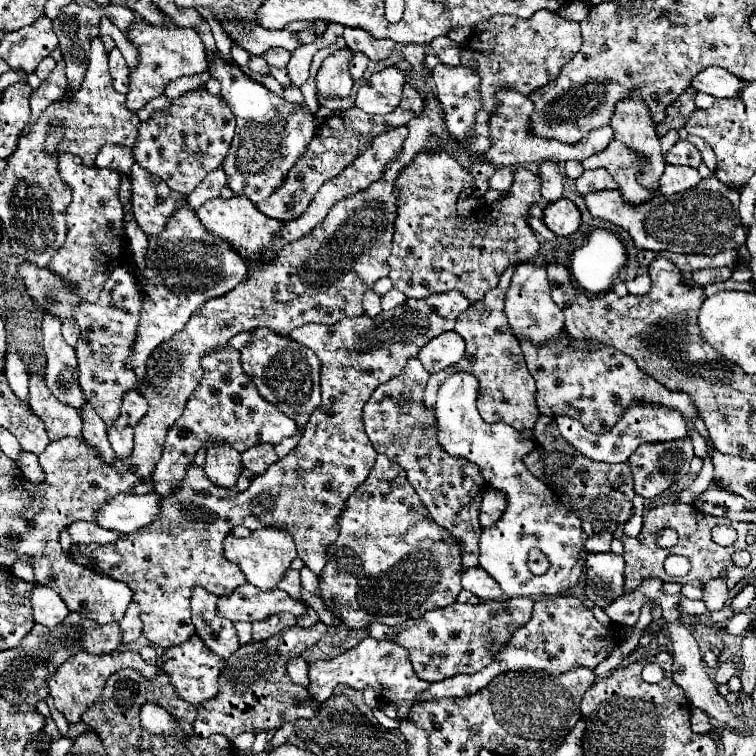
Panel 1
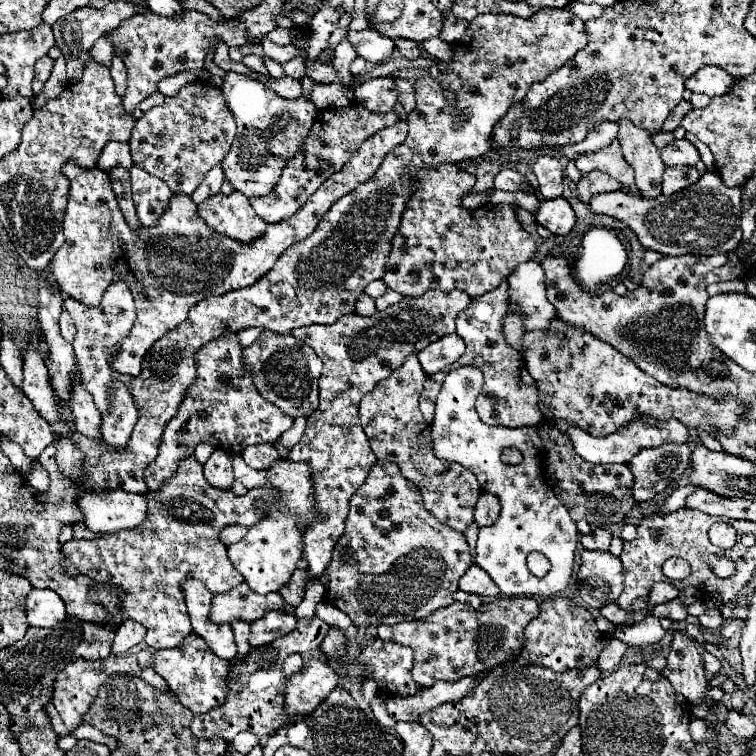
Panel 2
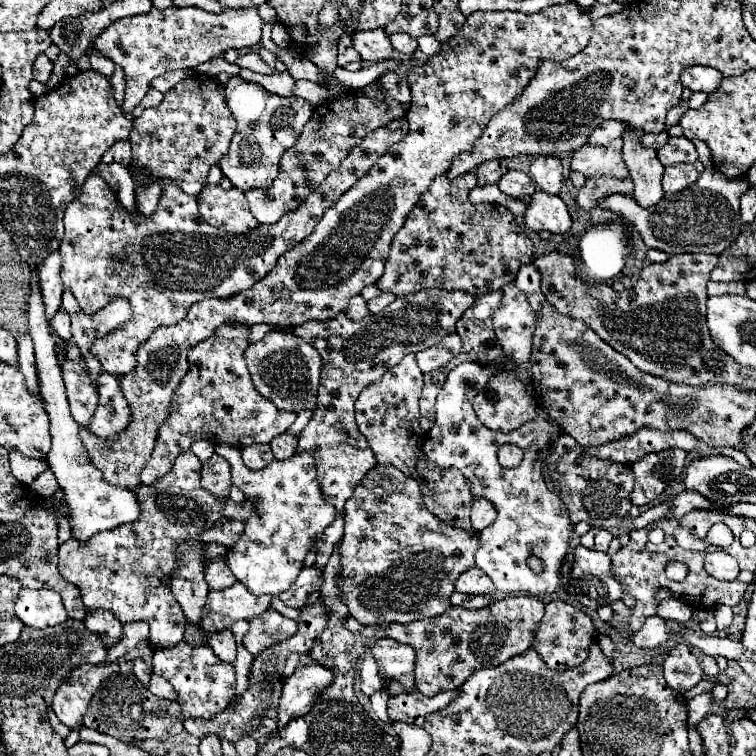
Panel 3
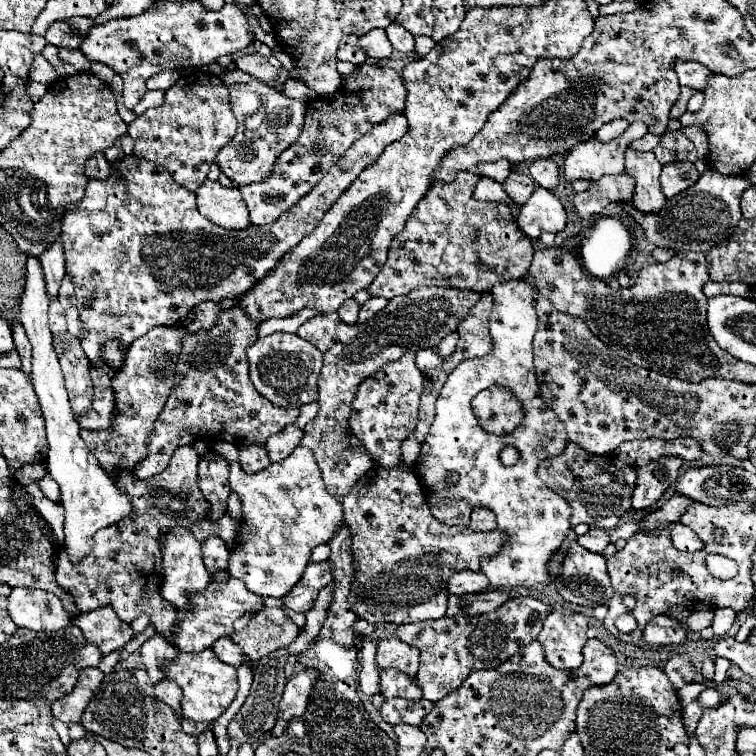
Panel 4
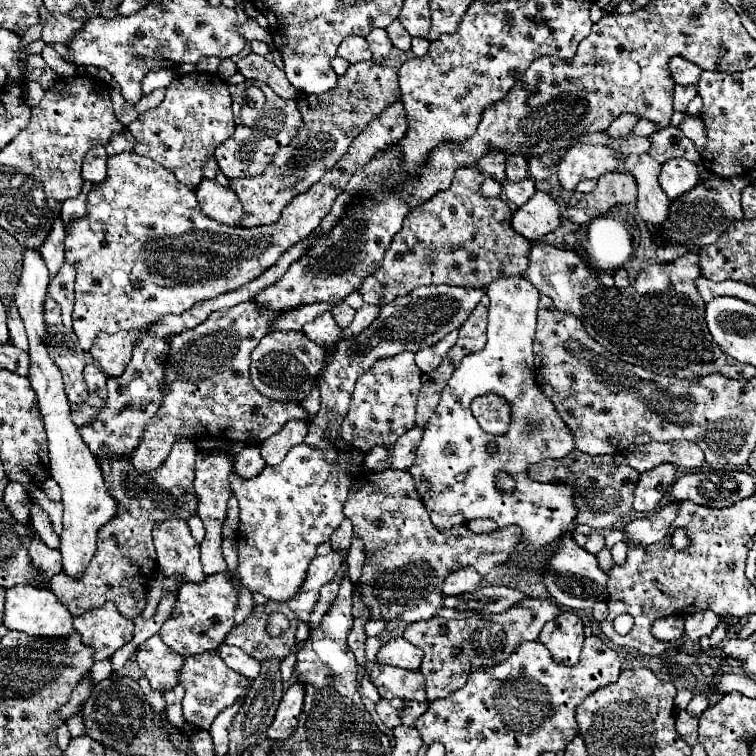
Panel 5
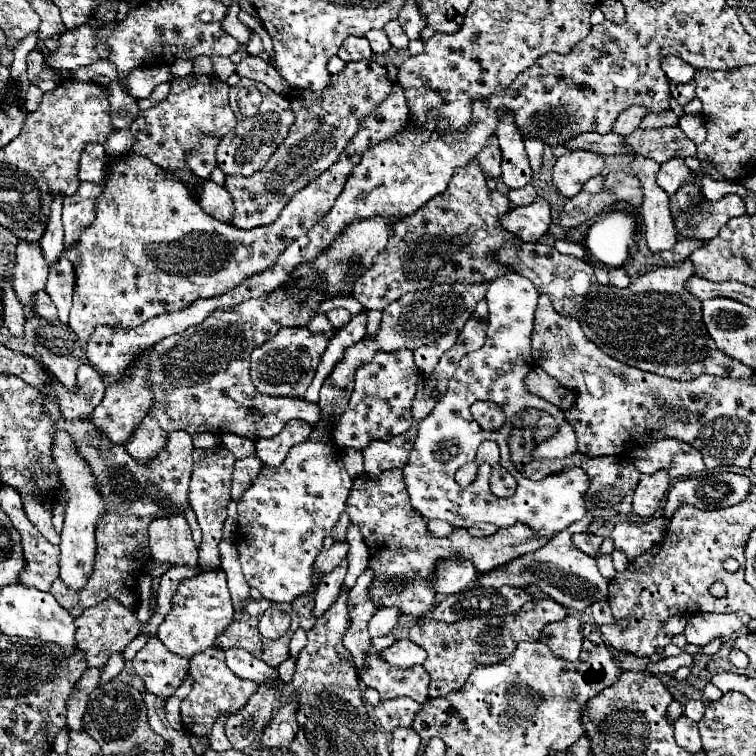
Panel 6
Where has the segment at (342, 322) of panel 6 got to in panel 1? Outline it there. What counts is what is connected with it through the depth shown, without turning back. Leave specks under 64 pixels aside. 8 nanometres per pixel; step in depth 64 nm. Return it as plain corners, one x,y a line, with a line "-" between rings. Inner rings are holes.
368,290
368,292
364,294
362,308
364,308
364,314
368,314
368,316
376,316
376,314
380,314
380,312
382,312
382,308
380,308
380,296
374,294
372,290

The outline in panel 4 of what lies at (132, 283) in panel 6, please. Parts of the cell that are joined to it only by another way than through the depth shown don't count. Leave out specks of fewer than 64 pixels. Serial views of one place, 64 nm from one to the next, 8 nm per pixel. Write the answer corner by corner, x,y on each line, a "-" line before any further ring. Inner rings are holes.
394,112
392,116
388,116
388,120
384,120
384,124
376,124
372,132
356,140
356,144
348,148
348,152
328,170
328,174
274,224
248,226
244,230
226,230
218,224
210,224
210,220
198,212
196,196
182,188
166,168
160,168
160,164
150,160
126,156
124,160
113,163
119,175
113,174
108,180
88,180
86,194
78,202
78,208
66,212
62,218
66,270
74,278
78,300
76,308
88,332
80,342
88,360
96,366
102,364
100,350
106,340
120,338
122,346
128,350
128,346
136,338
144,336
150,328
160,324
174,324
204,300
218,302
222,298
238,296
250,290
256,280
264,278
286,252
290,252
304,236
308,236
316,228
322,216
348,190
348,186
358,178
358,174
372,166
384,152
384,148
400,140
406,132
406,116
402,112

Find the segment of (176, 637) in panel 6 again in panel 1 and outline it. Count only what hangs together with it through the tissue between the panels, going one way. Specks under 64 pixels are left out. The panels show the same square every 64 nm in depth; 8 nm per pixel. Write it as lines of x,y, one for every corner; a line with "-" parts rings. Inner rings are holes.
242,584
230,596
220,596
216,608
220,618
228,618
230,622
266,620
270,612
290,612
294,616
306,612
304,602
288,598
282,590
262,592
252,584

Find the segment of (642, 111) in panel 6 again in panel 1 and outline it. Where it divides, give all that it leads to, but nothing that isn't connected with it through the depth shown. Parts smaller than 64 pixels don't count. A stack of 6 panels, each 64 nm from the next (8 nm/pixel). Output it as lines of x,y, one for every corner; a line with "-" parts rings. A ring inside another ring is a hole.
500,90
498,96
500,106
496,110
496,114
490,118
490,140
492,146
490,150
484,154
492,164
496,164
498,168
502,166
512,166
512,164
524,164
524,162
544,162
544,160
552,160
552,162
566,162
566,160
584,160
592,154
598,154
600,150
604,150
612,138
614,132
610,126
592,130
588,136
584,136
584,140
576,142
576,144
562,144
558,140
544,140
538,138
530,132
528,120
532,114
532,102
528,96
516,92
516,90

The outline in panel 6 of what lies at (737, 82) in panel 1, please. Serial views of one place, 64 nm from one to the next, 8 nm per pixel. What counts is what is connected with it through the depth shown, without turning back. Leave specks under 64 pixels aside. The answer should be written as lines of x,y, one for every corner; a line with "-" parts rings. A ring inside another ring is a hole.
666,56
662,60
662,68
664,68
664,74
668,76
668,80
678,82
678,84
690,82
696,74
696,68
692,68
688,62
680,60
678,56

